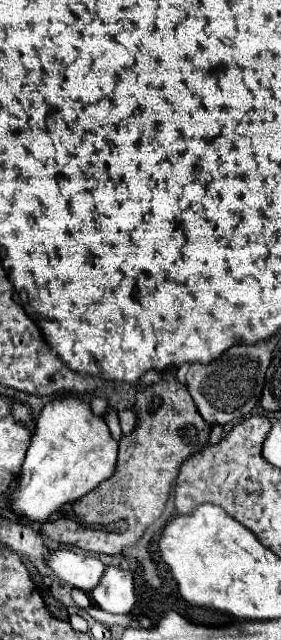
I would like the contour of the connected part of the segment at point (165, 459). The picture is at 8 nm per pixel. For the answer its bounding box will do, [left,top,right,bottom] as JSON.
[41,369,211,555]

